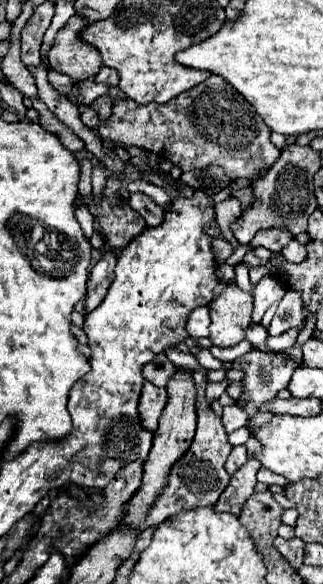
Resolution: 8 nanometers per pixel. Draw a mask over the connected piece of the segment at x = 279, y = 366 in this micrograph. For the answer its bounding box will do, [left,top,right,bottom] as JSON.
[232,350,299,430]

